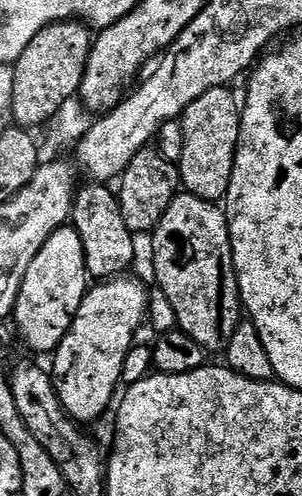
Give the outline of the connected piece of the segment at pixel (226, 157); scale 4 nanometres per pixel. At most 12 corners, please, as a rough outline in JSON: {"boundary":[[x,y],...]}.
{"boundary":[[231,86],[189,104],[181,182],[222,203],[235,180],[243,106]]}

